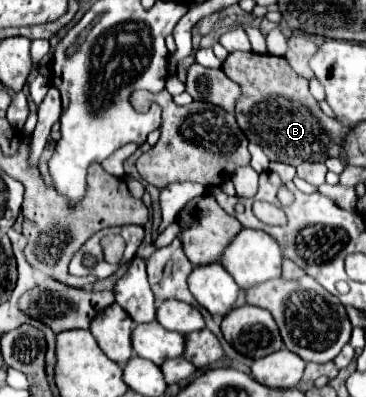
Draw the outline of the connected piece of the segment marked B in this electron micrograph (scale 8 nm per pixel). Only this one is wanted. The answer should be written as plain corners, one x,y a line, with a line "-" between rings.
232,52
222,70
230,76
230,80
238,82
242,88
242,98
236,102
236,120
238,126
244,130
250,142
262,146
266,156
274,162
284,162
290,166
298,166
302,162
326,162
328,158
340,158
344,138
350,134
350,126
326,116
314,96
308,92
308,80
300,74
294,74
286,58
272,56
272,54
254,54
254,52

